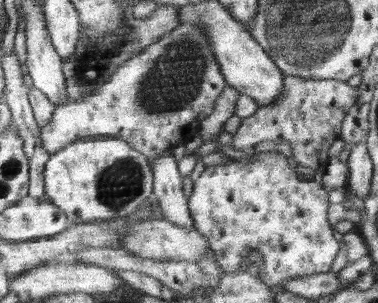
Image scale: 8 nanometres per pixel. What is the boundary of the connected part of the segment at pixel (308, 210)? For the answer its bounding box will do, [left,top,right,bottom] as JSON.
[189,151,338,287]

